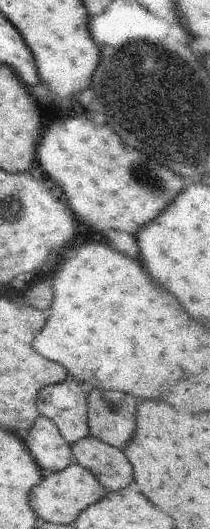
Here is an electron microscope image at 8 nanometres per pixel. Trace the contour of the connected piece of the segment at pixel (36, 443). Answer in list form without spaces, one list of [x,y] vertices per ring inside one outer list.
[[[40,415],[37,423],[22,436],[41,468],[59,472],[76,463],[72,446],[65,441],[57,425],[48,417]]]

